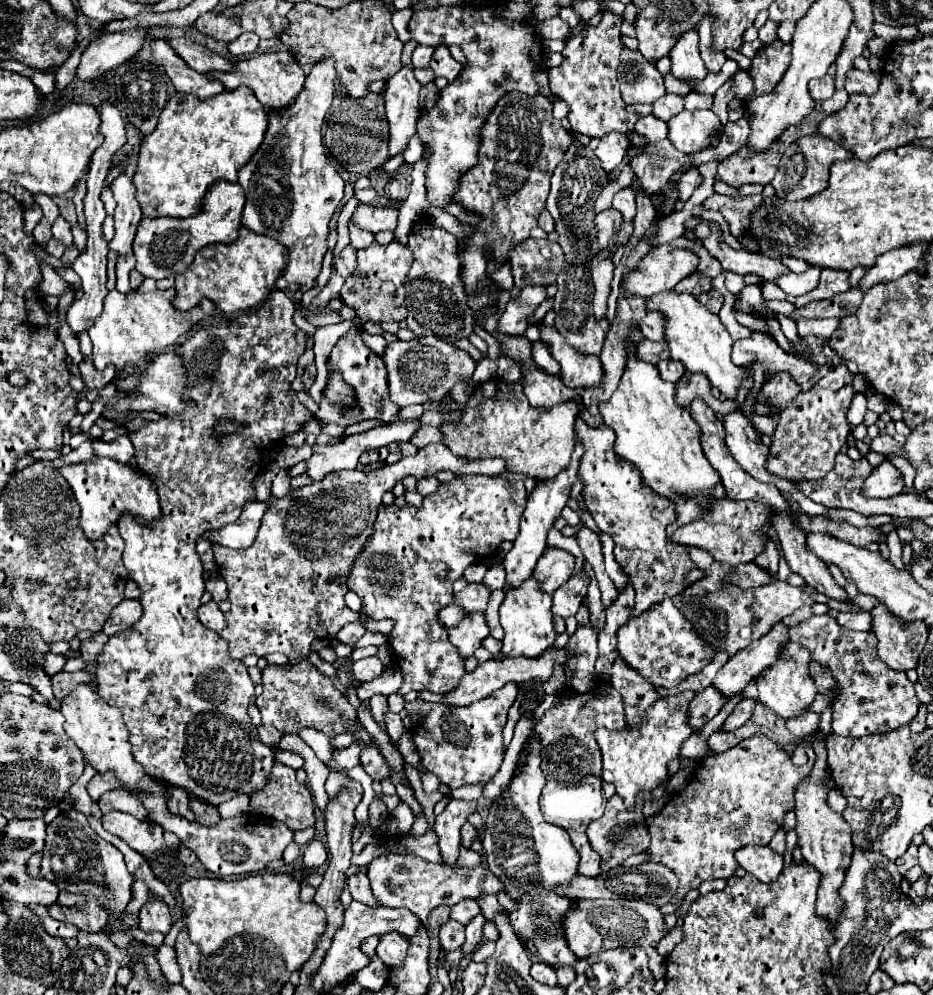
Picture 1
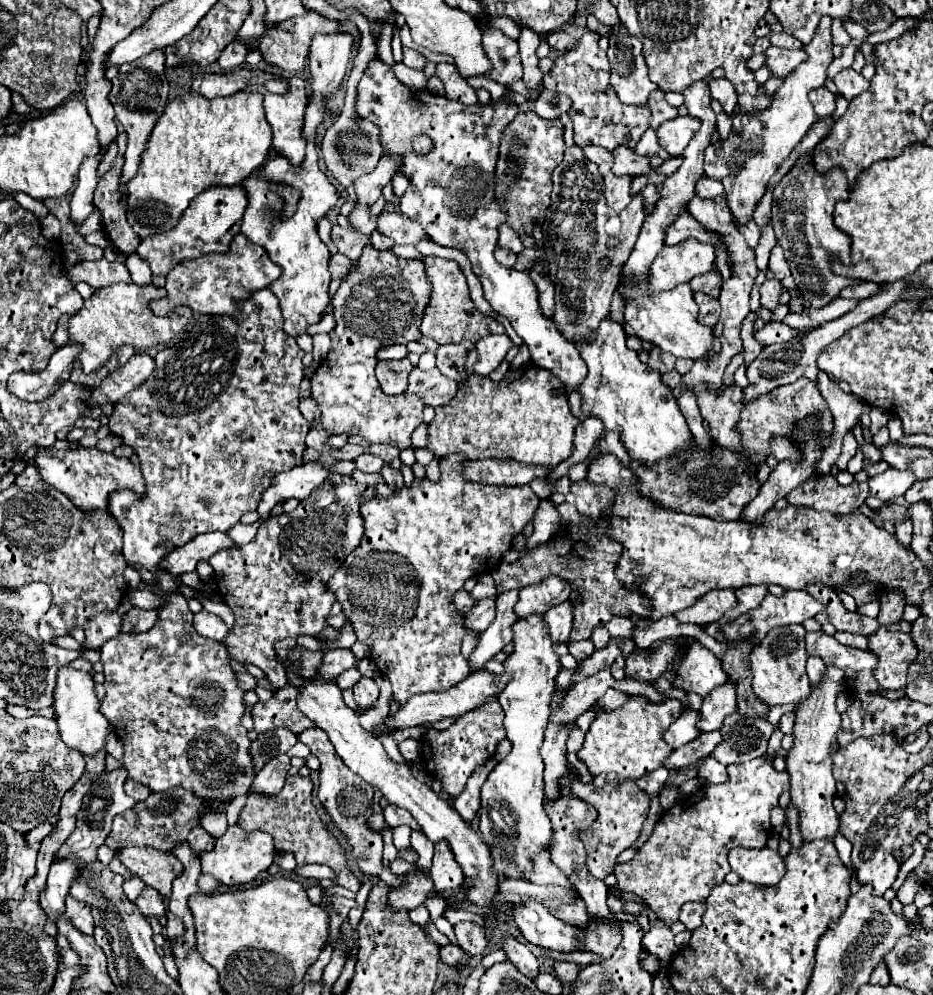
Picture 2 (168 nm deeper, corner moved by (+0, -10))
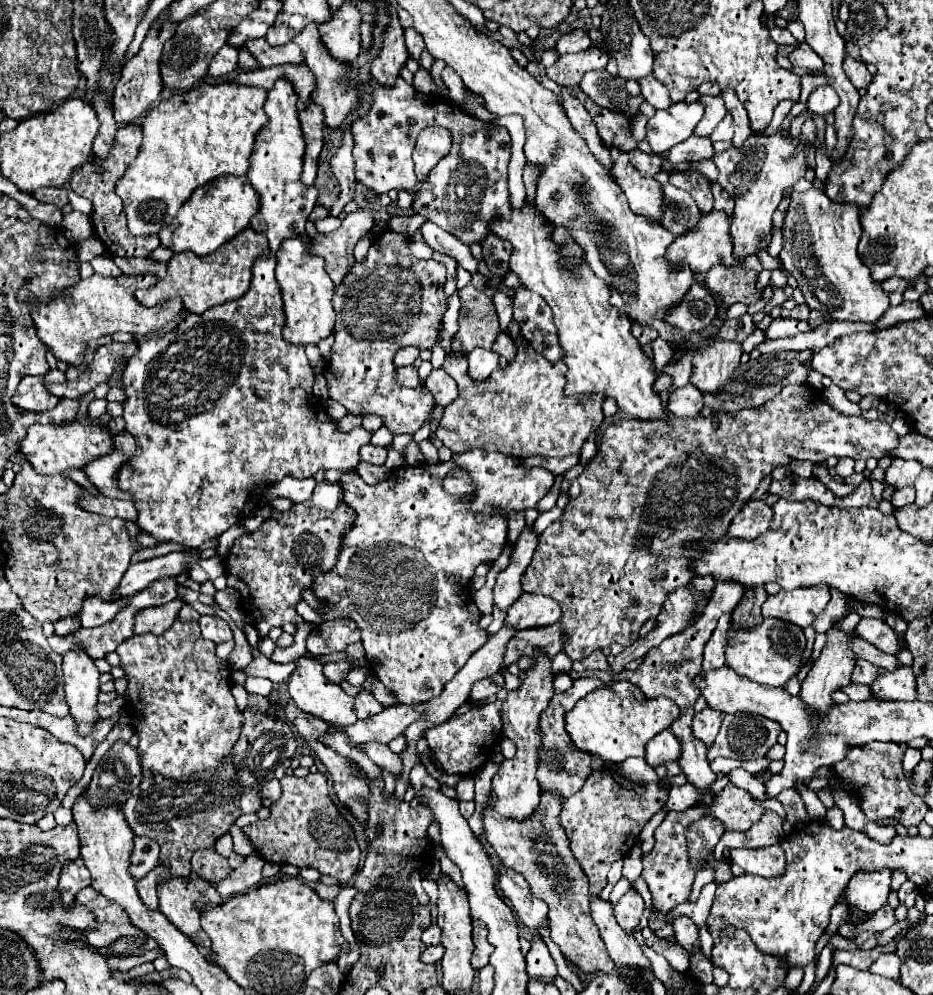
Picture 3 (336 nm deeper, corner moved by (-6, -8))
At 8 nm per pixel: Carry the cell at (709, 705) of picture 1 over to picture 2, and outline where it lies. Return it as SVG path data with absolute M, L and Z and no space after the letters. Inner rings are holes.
M686 707L682 711L682 715L678 717L678 721L674 725L670 725L670 729L666 731L666 735L664 735L666 743L670 743L674 749L678 749L678 747L694 741L702 733L698 729L698 723L700 721L702 721L700 711L694 711L690 707Z

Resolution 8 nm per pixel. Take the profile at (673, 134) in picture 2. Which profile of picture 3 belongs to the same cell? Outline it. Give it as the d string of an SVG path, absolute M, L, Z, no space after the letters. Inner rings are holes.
M674 103L668 109L656 111L648 121L646 139L652 147L652 153L668 153L676 143L688 139L694 133L694 127L704 115L700 103Z

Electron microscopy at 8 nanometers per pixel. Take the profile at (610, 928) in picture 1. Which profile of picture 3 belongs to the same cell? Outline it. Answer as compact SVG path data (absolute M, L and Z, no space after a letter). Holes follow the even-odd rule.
M500 865L498 887L502 889L504 899L510 901L510 905L516 909L516 915L528 929L536 931L542 923L548 925L548 905L530 893L528 883L524 881L524 877L520 877L520 873Z

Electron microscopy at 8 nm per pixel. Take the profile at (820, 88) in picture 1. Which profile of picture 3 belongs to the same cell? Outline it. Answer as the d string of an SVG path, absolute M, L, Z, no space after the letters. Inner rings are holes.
M822 85L822 87L816 87L810 97L808 97L808 109L816 115L826 115L826 113L832 113L836 107L838 107L838 95L836 91L830 87L830 85Z

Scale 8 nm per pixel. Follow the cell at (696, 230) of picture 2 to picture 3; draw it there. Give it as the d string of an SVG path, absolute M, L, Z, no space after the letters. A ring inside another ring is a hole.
M608 147L612 157L612 179L620 185L622 193L628 197L630 209L636 215L648 217L648 221L654 221L658 225L662 215L662 193L660 183L652 177L640 177L636 169L628 163L628 155L616 147Z

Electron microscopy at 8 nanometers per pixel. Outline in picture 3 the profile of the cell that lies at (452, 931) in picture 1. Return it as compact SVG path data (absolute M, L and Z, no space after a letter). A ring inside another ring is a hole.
M432 923L432 925L422 933L422 941L426 943L426 947L438 945L438 941L440 941L440 927L438 927L436 923Z

